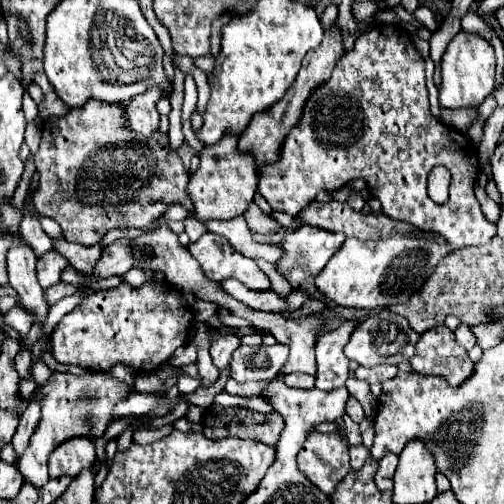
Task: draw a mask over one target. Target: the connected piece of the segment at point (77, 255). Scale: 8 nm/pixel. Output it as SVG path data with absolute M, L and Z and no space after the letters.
M54 241L54 249L60 251L70 265L74 265L76 269L82 269L86 275L90 275L94 271L96 259L100 259L102 249L100 245L92 245L92 247L84 247L80 243L68 243L68 241Z

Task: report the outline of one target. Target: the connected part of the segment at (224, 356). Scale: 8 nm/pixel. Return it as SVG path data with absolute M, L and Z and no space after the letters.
M210 327L210 335L212 335L212 347L210 347L210 357L214 361L214 365L224 371L230 361L232 361L232 351L236 351L236 347L240 347L240 337L236 335L218 335L216 329Z

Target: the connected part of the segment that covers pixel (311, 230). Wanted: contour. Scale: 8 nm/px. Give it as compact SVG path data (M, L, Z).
M300 225L298 229L294 229L292 233L288 233L280 247L284 249L284 255L278 259L276 263L276 271L292 285L292 287L298 287L310 279L314 279L322 269L324 265L328 263L328 259L342 247L344 243L344 235L336 235L336 233L330 233L330 231L324 231L320 227L312 227L312 225Z

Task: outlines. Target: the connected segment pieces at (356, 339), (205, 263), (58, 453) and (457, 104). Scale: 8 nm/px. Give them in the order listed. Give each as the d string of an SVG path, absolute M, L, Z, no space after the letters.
M380 309L378 313L370 315L368 319L356 325L356 331L352 331L352 339L344 347L344 355L362 367L374 367L382 363L400 365L402 361L412 359L412 353L416 353L418 339L420 339L420 333L412 331L412 327L402 315L394 315L390 311Z
M204 233L194 245L188 247L192 257L200 263L202 271L212 281L238 279L252 289L268 289L268 277L256 267L254 259L238 253L228 241L220 239L216 233Z
M74 437L56 447L48 459L50 477L76 477L82 469L92 467L96 461L94 441L88 437Z
M460 29L448 43L442 57L442 83L440 83L440 105L450 109L478 107L488 93L494 89L494 47L482 35Z

